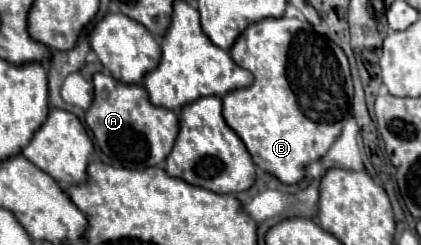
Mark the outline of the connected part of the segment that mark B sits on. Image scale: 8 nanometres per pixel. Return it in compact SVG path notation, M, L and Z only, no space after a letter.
M262 19L252 23L230 49L232 59L242 67L254 73L254 83L246 89L230 91L222 97L224 119L244 141L252 161L272 173L282 183L300 183L306 175L308 163L324 157L342 133L344 121L350 115L350 101L354 97L354 85L350 75L342 73L340 63L336 61L328 39L318 35L308 21L300 19Z

